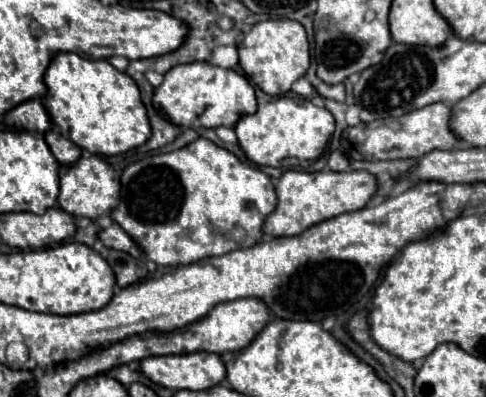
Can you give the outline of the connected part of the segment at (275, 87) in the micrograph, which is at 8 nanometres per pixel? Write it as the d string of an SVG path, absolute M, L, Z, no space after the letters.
M270 19L252 25L238 43L240 67L248 79L268 95L286 95L294 81L304 77L310 65L310 45L304 27L292 19Z

